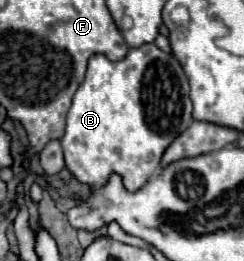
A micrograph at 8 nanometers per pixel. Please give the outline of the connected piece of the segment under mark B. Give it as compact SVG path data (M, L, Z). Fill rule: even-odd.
M144 43L130 49L120 61L110 61L104 55L92 55L88 61L86 79L78 87L72 107L66 117L62 141L64 161L80 183L102 187L112 173L124 179L128 191L140 189L146 179L160 171L160 159L166 147L192 123L192 101L188 97L188 77L172 53L160 51L154 43Z

